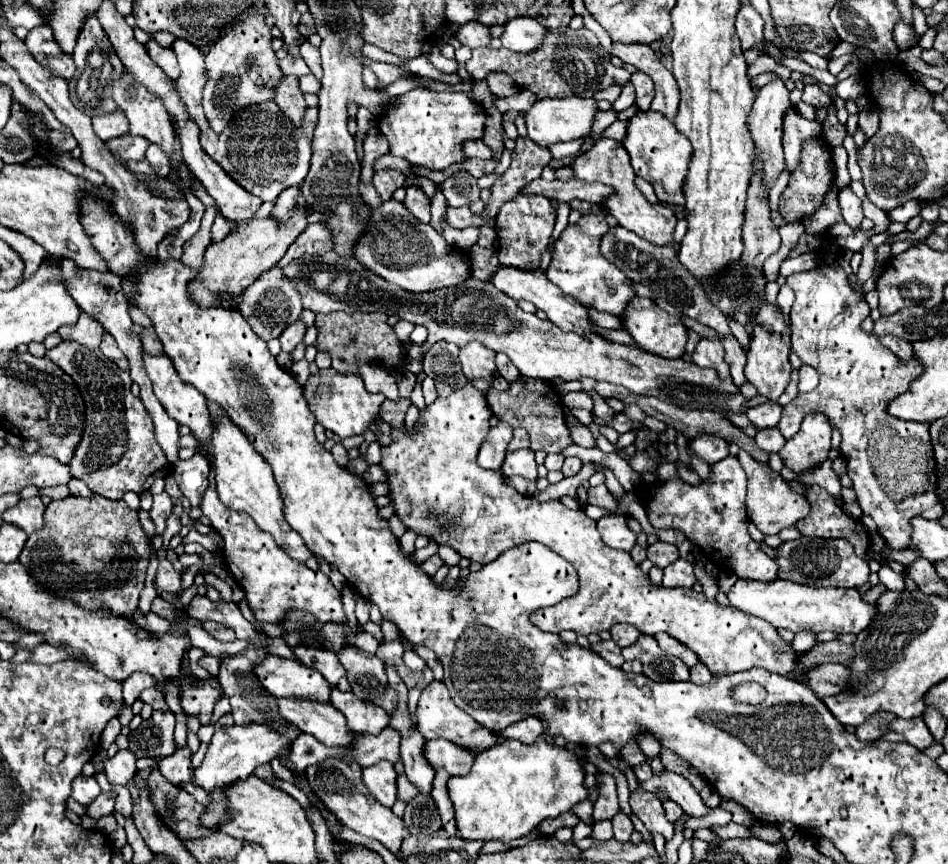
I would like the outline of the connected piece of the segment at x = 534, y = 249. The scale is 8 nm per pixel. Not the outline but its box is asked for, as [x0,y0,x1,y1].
[496,195,556,269]

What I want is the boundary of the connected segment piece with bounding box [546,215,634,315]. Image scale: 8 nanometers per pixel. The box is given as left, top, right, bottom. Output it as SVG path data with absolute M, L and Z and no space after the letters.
M582 215L578 223L568 225L568 237L560 237L556 241L556 251L552 255L546 275L564 293L570 293L578 303L594 307L598 311L608 311L612 315L620 315L626 303L634 297L634 291L630 279L598 251L600 237L606 231L608 223L604 221L604 215Z

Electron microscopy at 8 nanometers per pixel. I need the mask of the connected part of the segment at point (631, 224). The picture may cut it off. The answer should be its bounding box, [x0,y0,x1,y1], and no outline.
[570,139,676,245]

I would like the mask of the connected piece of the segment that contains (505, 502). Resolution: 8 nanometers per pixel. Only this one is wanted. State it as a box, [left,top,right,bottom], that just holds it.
[380,383,796,677]

